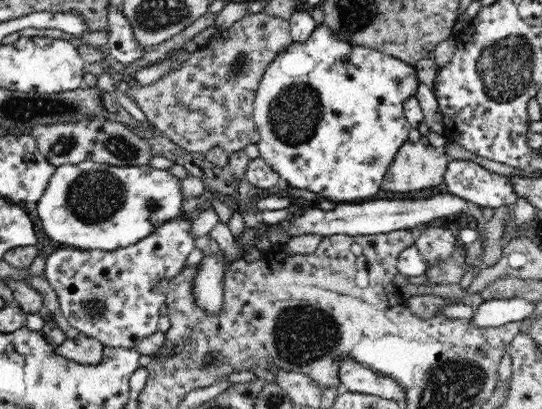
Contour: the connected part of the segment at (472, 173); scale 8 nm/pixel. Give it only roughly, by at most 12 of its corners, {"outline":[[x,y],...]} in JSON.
{"outline":[[450,159],[443,183],[481,208],[518,199],[507,176]]}

